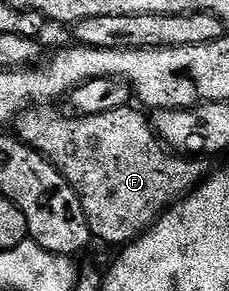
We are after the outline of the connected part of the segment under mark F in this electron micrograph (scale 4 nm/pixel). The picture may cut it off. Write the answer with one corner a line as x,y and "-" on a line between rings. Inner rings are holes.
54,105
27,107
16,120
17,138
38,151
72,185
80,197
84,217
88,217
90,234
102,243
125,245
139,239
152,224
162,216
163,211
174,206
183,195
190,194
199,183
207,178
208,170
201,158
190,158
169,150
153,129
151,120
133,111
127,105
112,109
108,113
95,115
65,115

